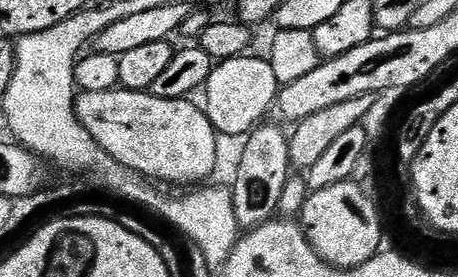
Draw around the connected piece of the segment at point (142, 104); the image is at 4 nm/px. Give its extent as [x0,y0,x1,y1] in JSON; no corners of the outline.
[75,89,220,185]

